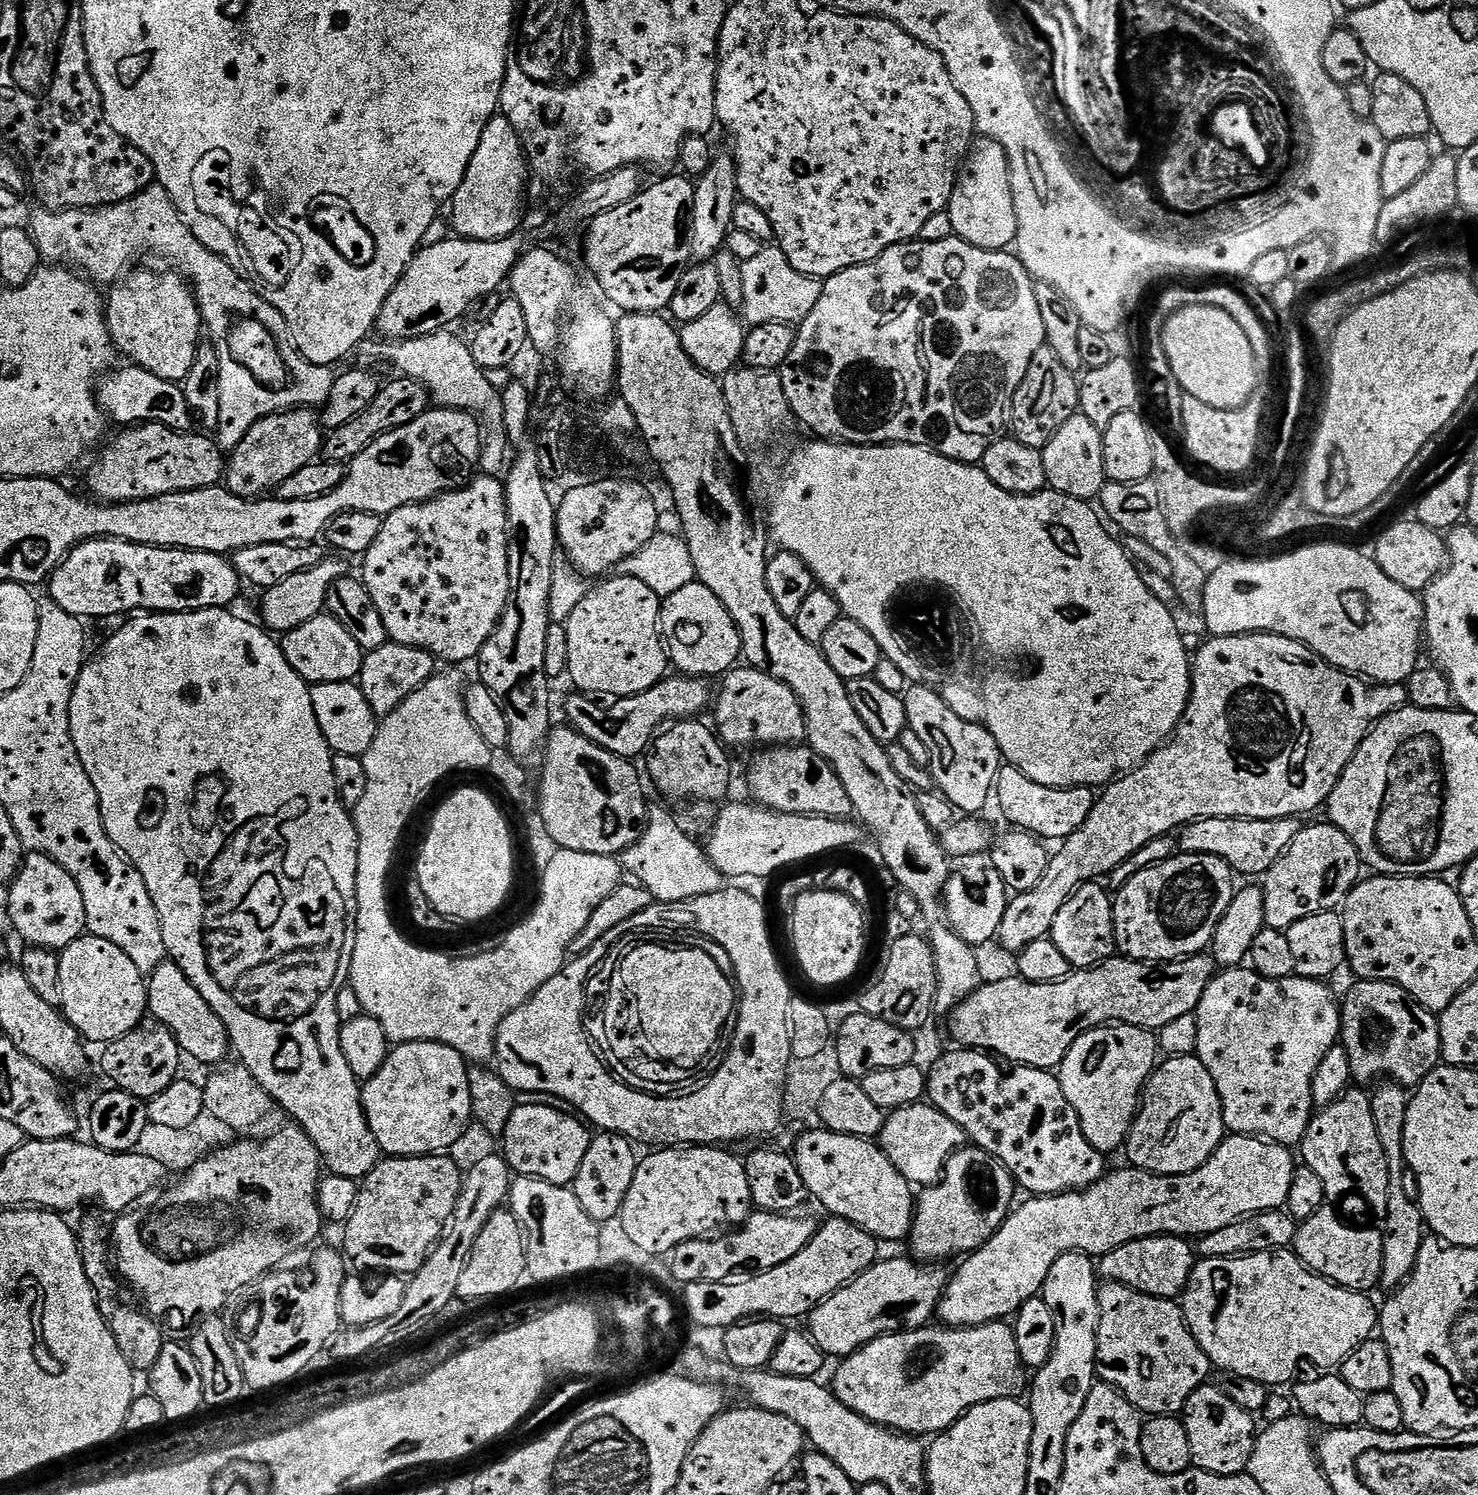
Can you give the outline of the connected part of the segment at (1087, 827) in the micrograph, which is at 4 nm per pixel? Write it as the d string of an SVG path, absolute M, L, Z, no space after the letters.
M1250 632L1242 636L1218 636L1208 638L1190 660L1192 666L1192 692L1188 696L1188 705L1180 719L1180 725L1168 743L1162 745L1157 752L1142 764L1123 773L1112 781L1097 795L1096 804L1090 810L1090 818L1078 826L1074 834L1070 834L1067 840L1059 845L1057 852L1053 851L1048 858L1046 874L1042 874L1042 882L1034 886L1034 890L1015 893L1009 899L1006 906L1006 914L1002 918L998 943L1006 950L1019 954L1032 942L1047 937L1054 926L1054 918L1058 918L1058 910L1066 906L1066 902L1075 894L1076 889L1083 884L1093 883L1097 878L1109 874L1116 867L1126 862L1136 851L1141 850L1147 843L1154 842L1160 836L1175 833L1184 825L1201 820L1202 818L1234 818L1235 820L1265 820L1266 818L1286 818L1294 816L1304 818L1307 812L1312 812L1316 807L1327 805L1328 795L1334 790L1340 775L1346 770L1346 766L1354 758L1358 746L1372 731L1373 724L1389 716L1396 709L1408 704L1408 690L1404 684L1372 684L1369 686L1361 677L1354 676L1350 672L1343 672L1341 668L1326 663L1312 649L1300 644L1297 640L1291 640L1285 636L1276 636L1273 632Z

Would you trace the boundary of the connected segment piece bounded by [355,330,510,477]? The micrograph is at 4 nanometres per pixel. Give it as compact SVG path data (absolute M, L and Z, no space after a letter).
M450 330L443 332L435 332L430 335L422 335L418 338L408 340L397 340L390 338L387 340L379 340L376 338L368 337L363 339L362 342L358 342L358 346L355 350L356 360L359 367L371 367L372 358L384 358L386 361L397 366L398 369L407 379L412 379L422 382L427 386L429 397L431 401L441 408L452 408L458 409L464 412L470 412L481 423L482 429L482 441L481 441L481 456L480 456L480 467L479 471L486 476L501 475L505 466L508 462L506 458L507 450L510 450L508 442L508 435L505 432L505 415L502 412L502 398L501 389L494 386L492 379L487 371L474 361L474 356L469 343L466 340L458 338L456 335L451 333Z

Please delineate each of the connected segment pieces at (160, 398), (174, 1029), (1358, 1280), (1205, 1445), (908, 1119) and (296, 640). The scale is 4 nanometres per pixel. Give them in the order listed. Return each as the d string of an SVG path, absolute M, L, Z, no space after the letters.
M127 366L121 372L109 371L99 377L95 387L96 402L100 411L116 426L139 426L141 424L161 424L175 432L191 432L194 428L194 417L188 411L183 387L177 381L163 380L150 370Z
M165 962L158 965L147 977L148 985L148 1012L151 1019L162 1022L174 1034L181 1053L185 1057L193 1056L200 1064L219 1065L224 1055L229 1055L230 1045L228 1034L224 1031L224 1024L210 1010L206 998L194 990L194 986L182 974L177 964Z
M1331 1206L1320 1208L1310 1218L1299 1221L1291 1247L1296 1257L1311 1272L1324 1276L1331 1284L1349 1288L1351 1292L1363 1293L1367 1293L1368 1288L1380 1284L1384 1249L1383 1231L1379 1227L1355 1228L1352 1224L1343 1224Z
M1215 1386L1194 1390L1184 1404L1182 1419L1186 1426L1186 1438L1190 1438L1190 1454L1193 1465L1201 1472L1219 1476L1238 1476L1247 1469L1250 1454L1258 1435L1253 1413L1234 1406L1226 1394Z
M921 1102L887 1113L878 1143L886 1158L894 1162L909 1184L931 1186L940 1183L940 1177L944 1175L944 1163L959 1148L965 1147L966 1137L958 1122L950 1122L950 1118L933 1108L931 1103Z
M327 614L310 618L310 622L302 622L302 626L283 633L279 646L286 654L286 662L290 662L290 666L294 666L296 673L309 685L355 681L366 655L358 642L354 642L346 626L342 626L338 618Z

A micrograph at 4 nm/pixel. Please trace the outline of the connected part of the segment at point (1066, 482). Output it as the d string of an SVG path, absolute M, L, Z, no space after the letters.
M1079 414L1071 416L1050 438L1045 448L1044 465L1046 466L1047 487L1053 492L1061 492L1075 500L1095 501L1104 489L1104 434L1102 429L1094 426L1090 418Z

